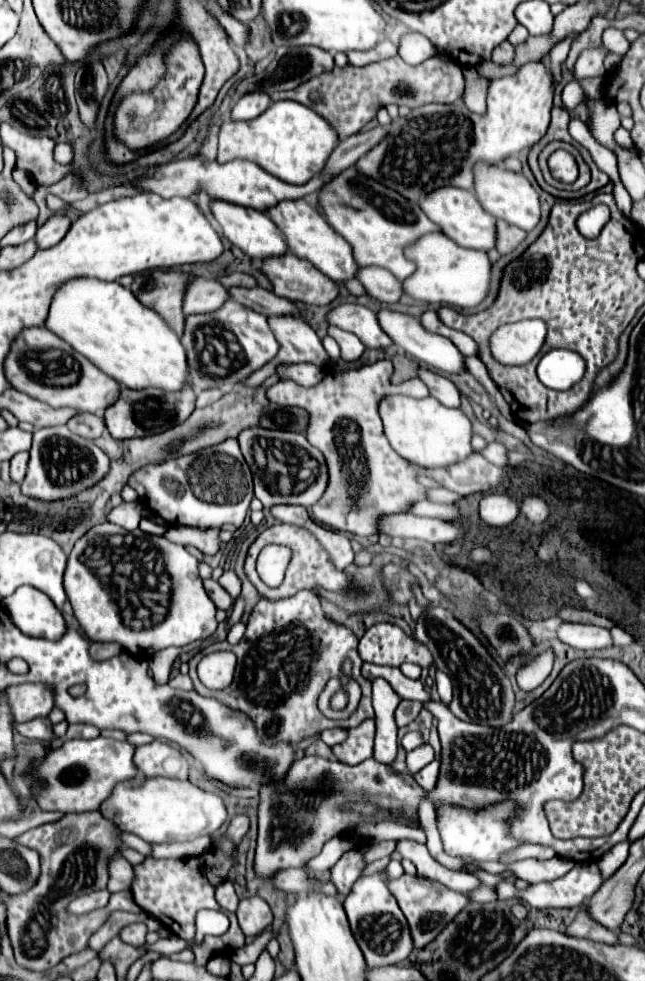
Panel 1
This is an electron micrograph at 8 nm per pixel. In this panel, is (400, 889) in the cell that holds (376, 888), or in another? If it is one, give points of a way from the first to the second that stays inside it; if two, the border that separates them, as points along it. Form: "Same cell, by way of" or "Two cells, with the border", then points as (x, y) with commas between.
Two cells, with the border (405, 873), (400, 877), (387, 879), (386, 884), (389, 893), (394, 896), (408, 921), (416, 950)

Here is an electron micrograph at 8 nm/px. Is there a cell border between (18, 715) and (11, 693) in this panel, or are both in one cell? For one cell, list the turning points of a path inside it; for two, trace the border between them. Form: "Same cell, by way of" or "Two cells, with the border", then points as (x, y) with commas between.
Same cell, by way of (17, 704)

